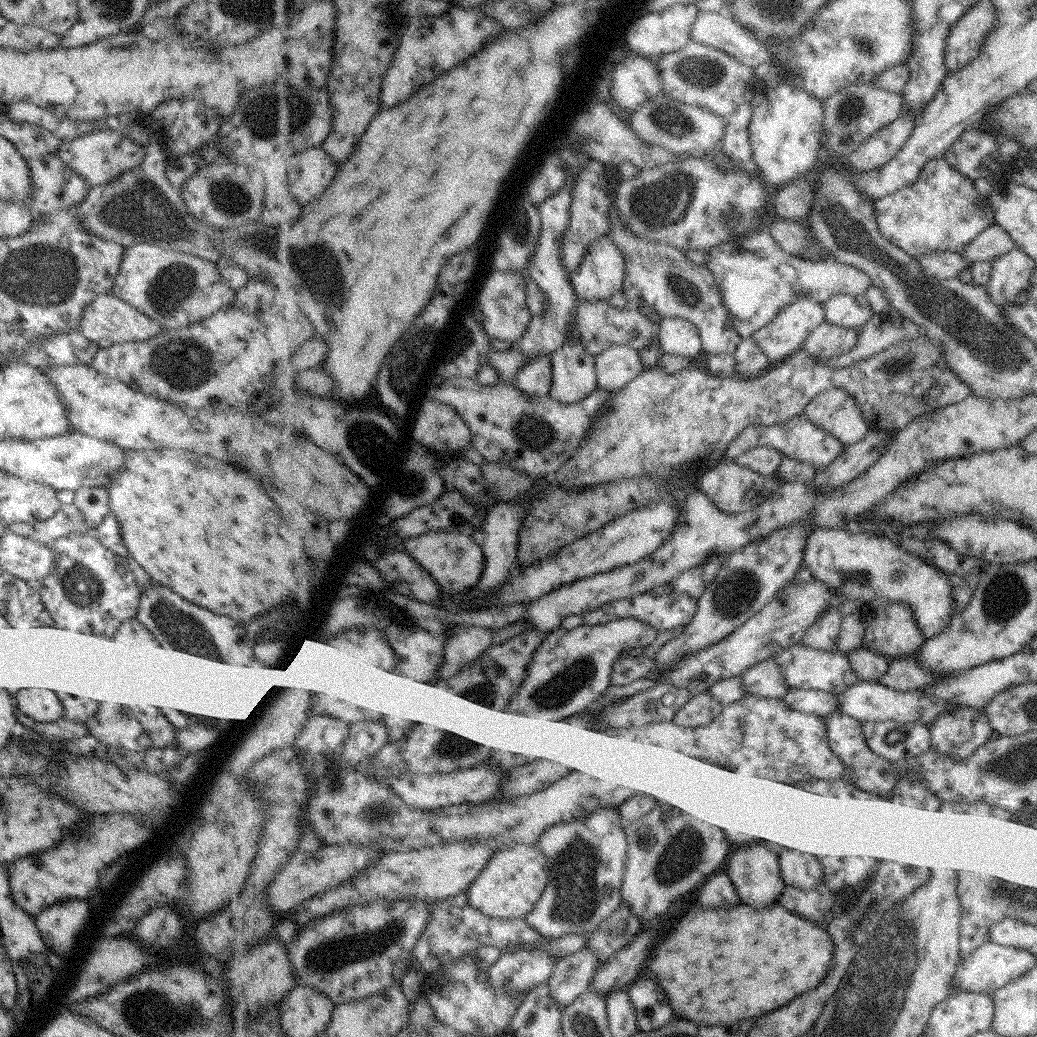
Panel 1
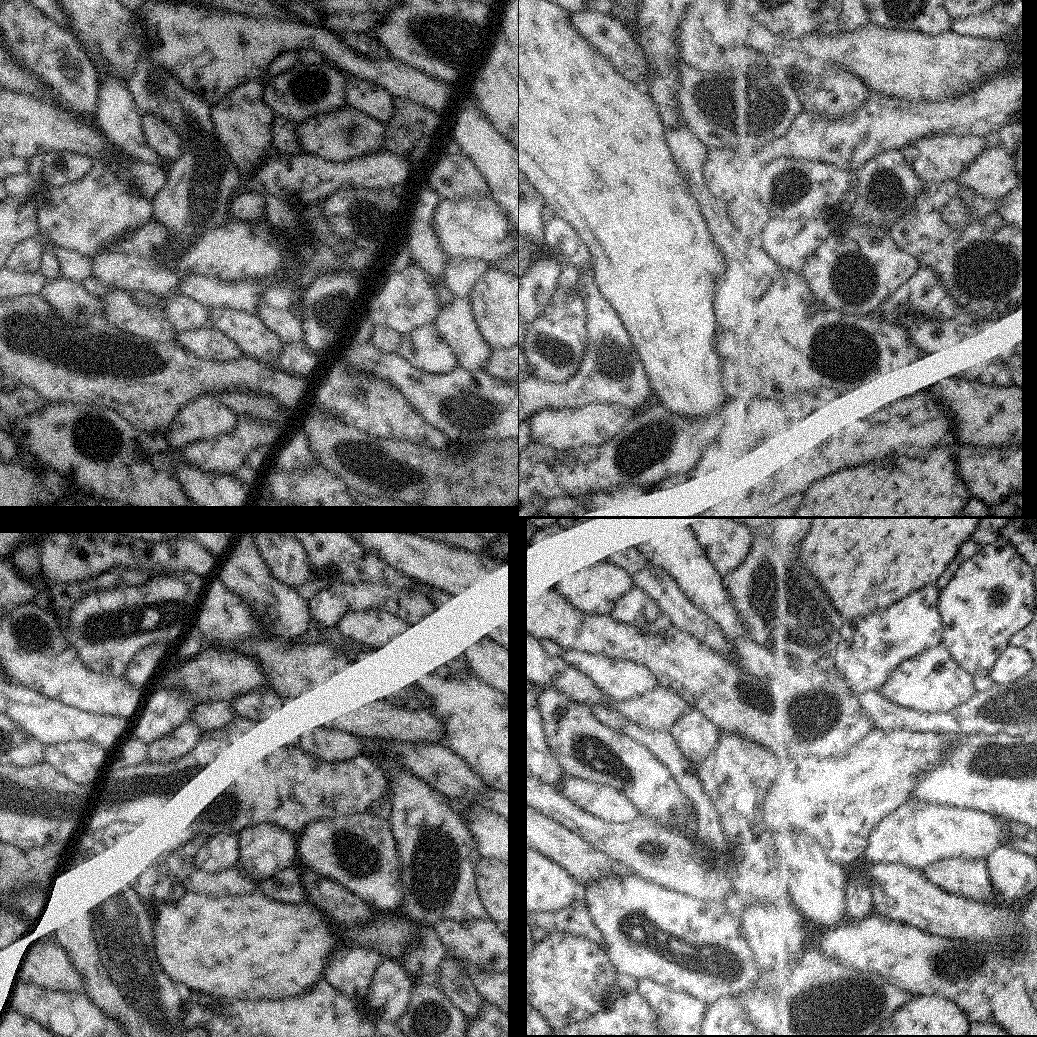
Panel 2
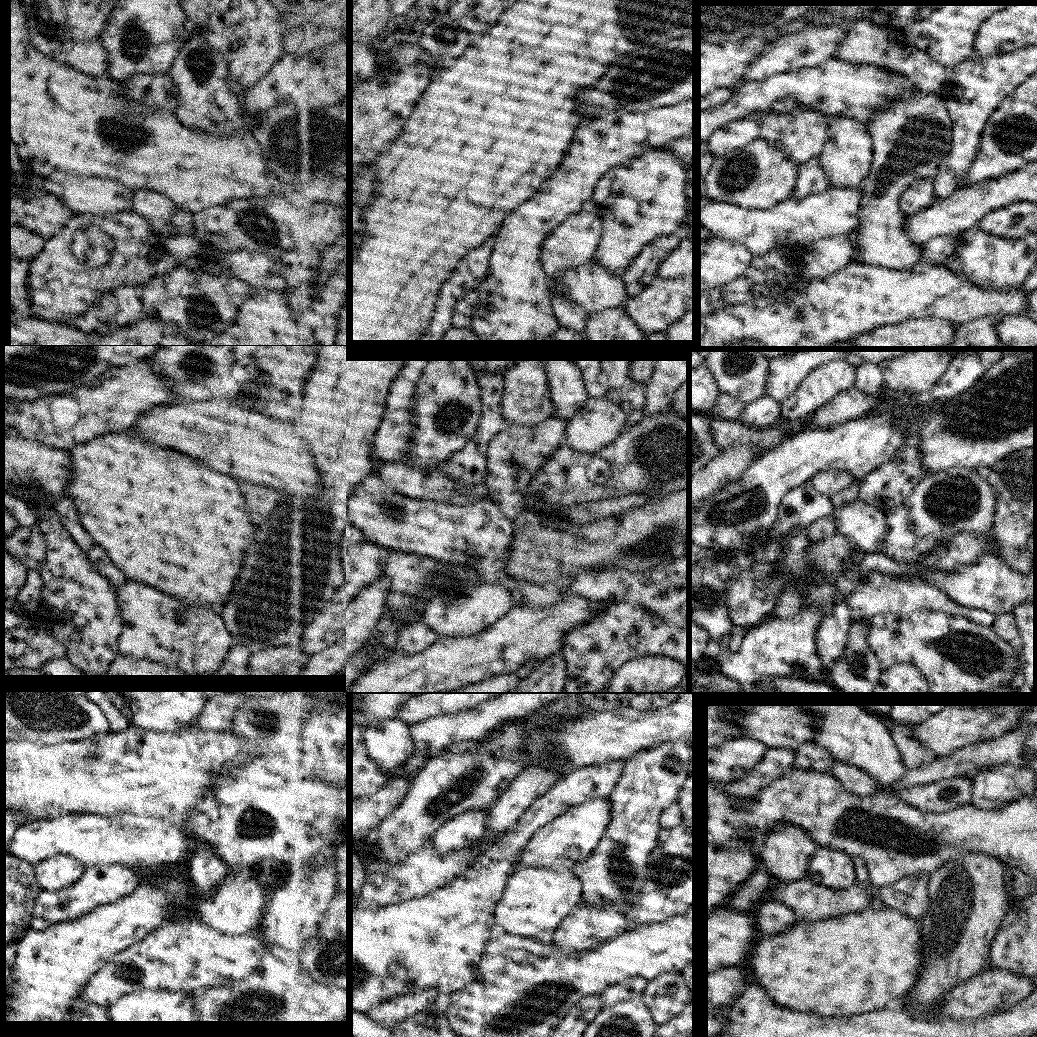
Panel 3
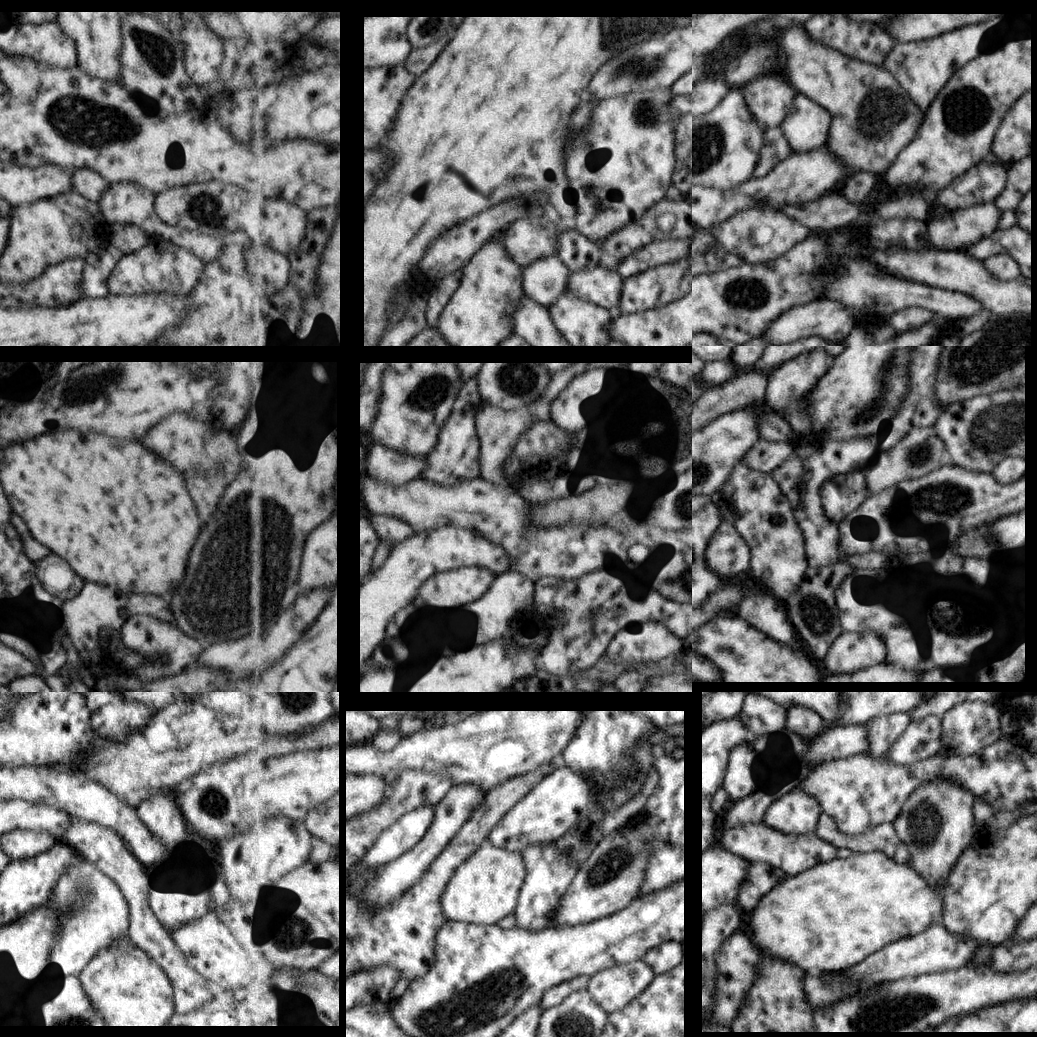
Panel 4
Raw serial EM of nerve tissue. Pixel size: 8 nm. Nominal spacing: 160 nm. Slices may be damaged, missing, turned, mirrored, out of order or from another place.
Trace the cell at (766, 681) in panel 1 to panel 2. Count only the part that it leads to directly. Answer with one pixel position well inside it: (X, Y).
(263, 705)

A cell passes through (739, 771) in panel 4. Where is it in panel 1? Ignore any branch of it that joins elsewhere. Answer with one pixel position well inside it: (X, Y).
(757, 871)

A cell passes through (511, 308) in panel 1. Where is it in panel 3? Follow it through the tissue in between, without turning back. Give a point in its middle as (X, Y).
(528, 401)

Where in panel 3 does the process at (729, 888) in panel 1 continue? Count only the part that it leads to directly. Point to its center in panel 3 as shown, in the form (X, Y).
(775, 917)

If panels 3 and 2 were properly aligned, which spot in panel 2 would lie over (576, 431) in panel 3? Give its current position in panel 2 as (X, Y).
(454, 355)

